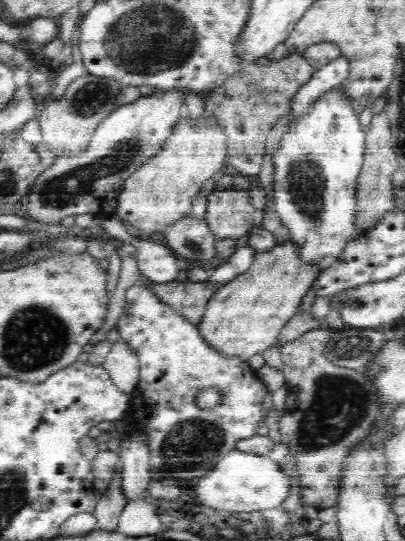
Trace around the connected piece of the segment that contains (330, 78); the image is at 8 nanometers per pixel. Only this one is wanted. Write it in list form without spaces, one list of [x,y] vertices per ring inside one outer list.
[[[342,53],[338,58],[328,60],[324,66],[317,68],[316,73],[298,89],[294,96],[291,102],[292,116],[297,117],[323,90],[344,83],[350,77],[351,71],[351,59]]]

